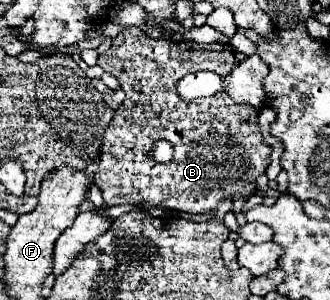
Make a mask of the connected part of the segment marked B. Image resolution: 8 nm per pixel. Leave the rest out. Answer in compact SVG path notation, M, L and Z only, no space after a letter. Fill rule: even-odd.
M126 27L116 35L110 49L98 57L98 65L104 71L112 73L126 93L124 103L114 111L114 119L106 127L100 163L94 175L94 185L102 191L106 205L136 203L188 213L212 213L224 199L248 199L256 193L256 179L266 171L272 155L272 147L262 141L262 133L258 127L260 111L248 105L236 105L236 101L232 101L224 91L186 103L174 89L176 81L182 75L202 69L214 71L220 77L228 77L228 73L236 67L236 57L230 49L230 45L220 43L200 45L194 41L150 39L146 33L142 33L142 29ZM156 139L166 139L174 145L174 157L170 163L156 163L150 155L150 147Z

